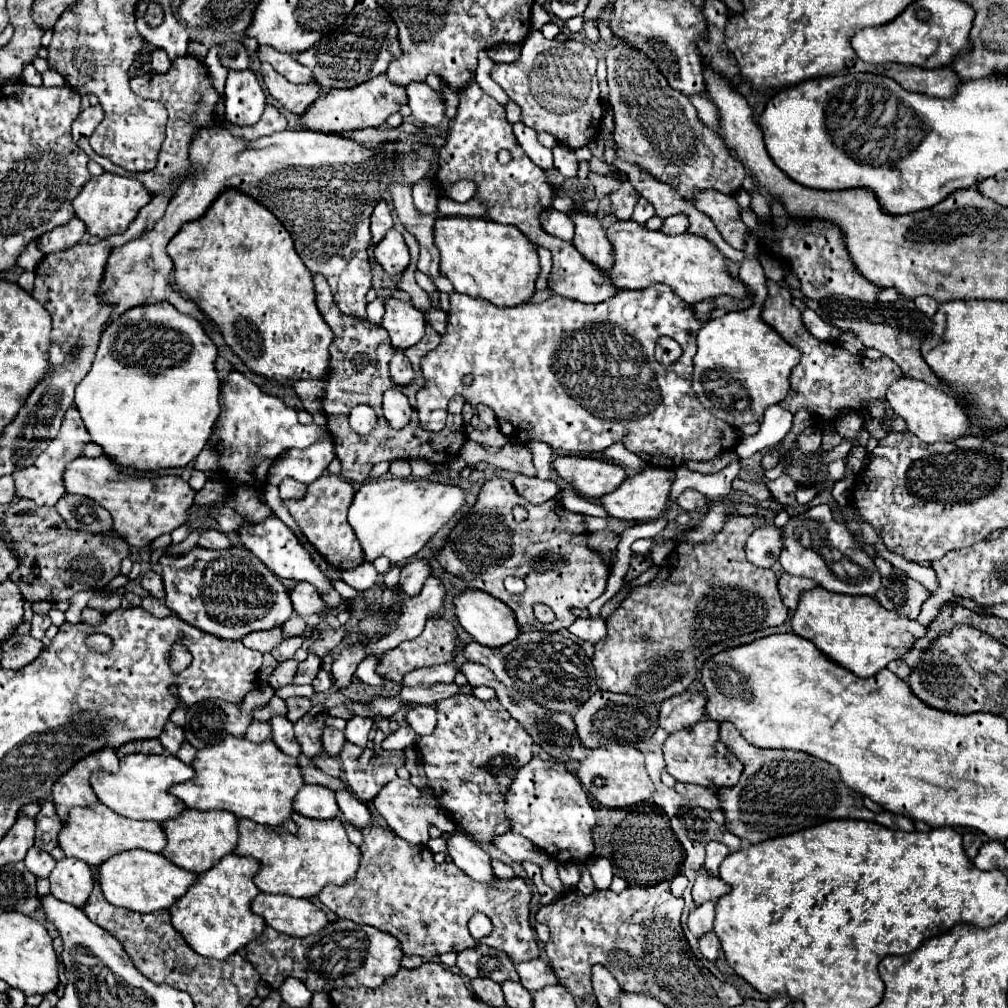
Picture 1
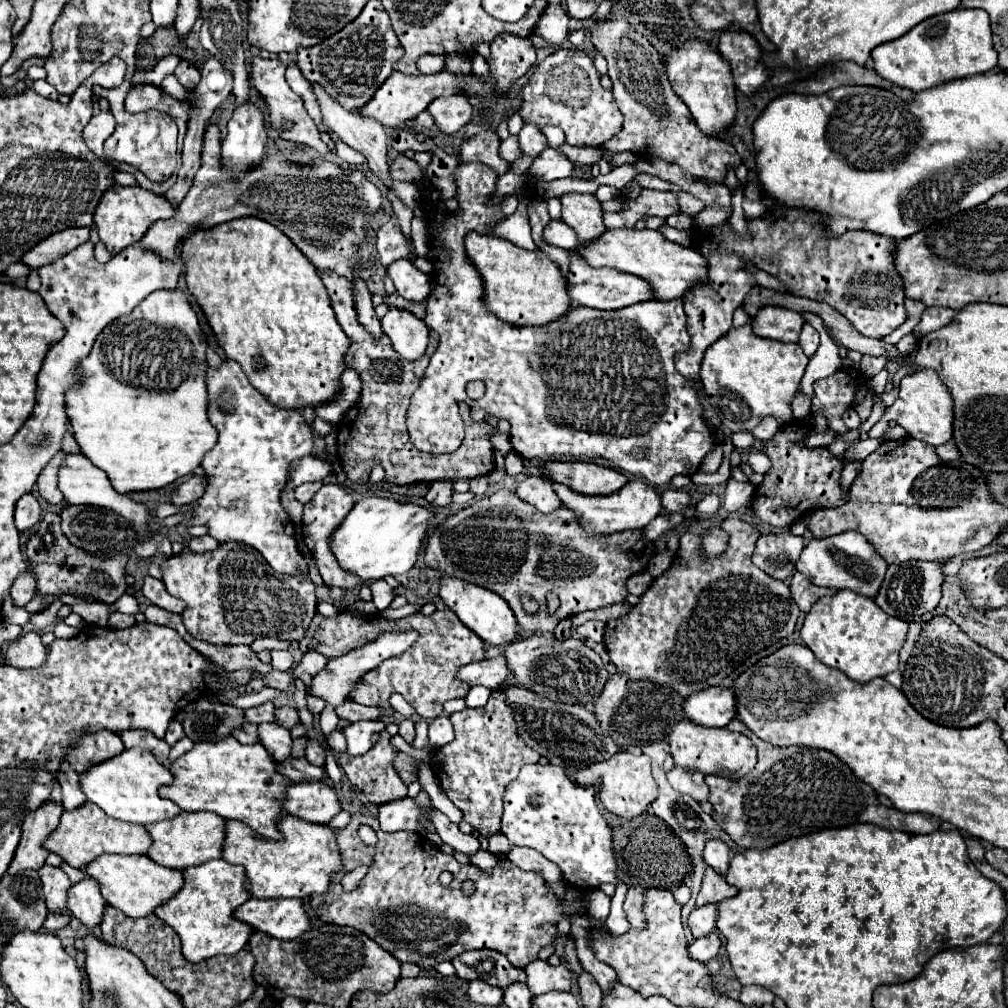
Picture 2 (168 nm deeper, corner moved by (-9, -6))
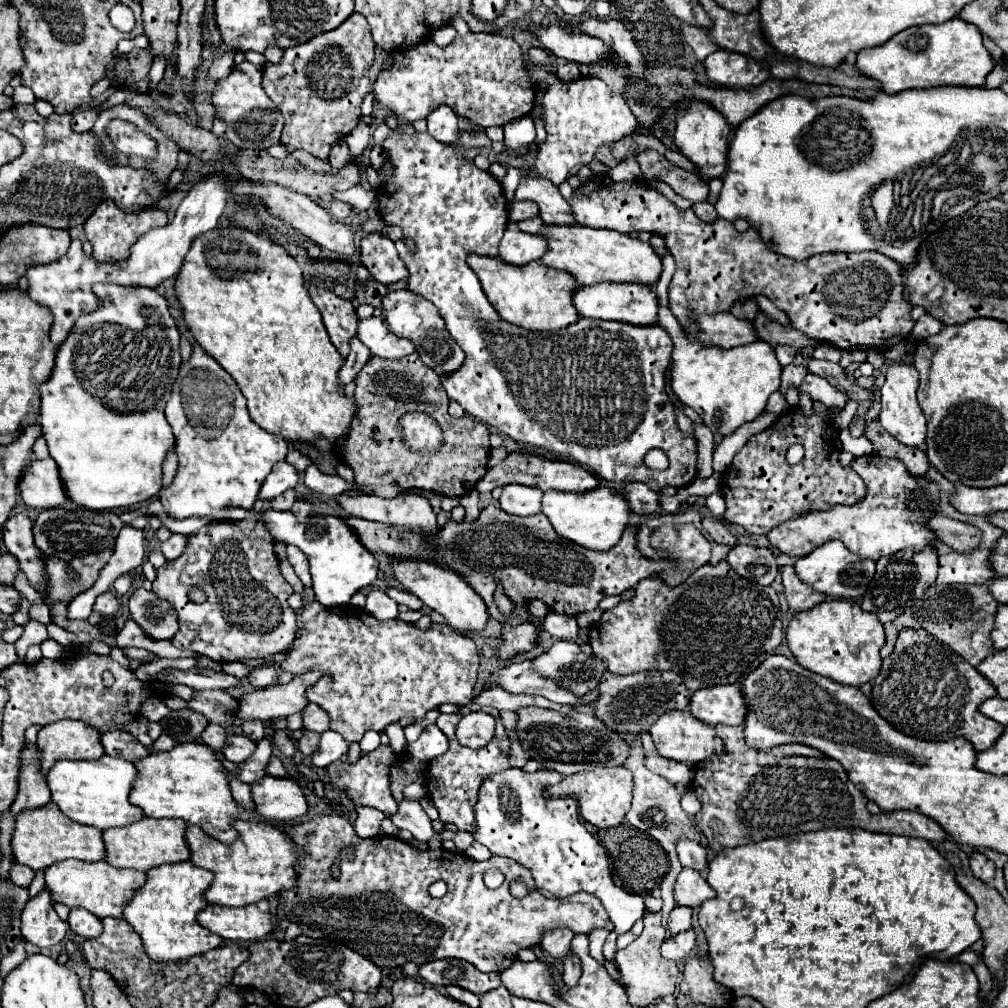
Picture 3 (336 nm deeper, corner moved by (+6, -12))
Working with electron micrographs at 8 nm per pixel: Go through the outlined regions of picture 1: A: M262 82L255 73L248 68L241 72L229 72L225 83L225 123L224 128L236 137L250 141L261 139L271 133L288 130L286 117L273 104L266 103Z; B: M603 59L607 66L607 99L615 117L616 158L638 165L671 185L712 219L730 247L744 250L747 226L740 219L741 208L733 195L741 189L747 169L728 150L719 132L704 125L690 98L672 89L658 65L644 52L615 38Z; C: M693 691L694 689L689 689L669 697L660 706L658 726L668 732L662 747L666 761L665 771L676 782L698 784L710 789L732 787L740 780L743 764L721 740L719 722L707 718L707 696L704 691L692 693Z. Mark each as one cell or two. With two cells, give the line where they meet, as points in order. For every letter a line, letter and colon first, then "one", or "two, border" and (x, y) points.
A: two, border (266, 103), (259, 120), (252, 125), (237, 126), (225, 122)
B: two, border (732, 195), (717, 189), (706, 188), (697, 191), (693, 195), (693, 201)
C: two, border (706, 718), (687, 726), (668, 734)

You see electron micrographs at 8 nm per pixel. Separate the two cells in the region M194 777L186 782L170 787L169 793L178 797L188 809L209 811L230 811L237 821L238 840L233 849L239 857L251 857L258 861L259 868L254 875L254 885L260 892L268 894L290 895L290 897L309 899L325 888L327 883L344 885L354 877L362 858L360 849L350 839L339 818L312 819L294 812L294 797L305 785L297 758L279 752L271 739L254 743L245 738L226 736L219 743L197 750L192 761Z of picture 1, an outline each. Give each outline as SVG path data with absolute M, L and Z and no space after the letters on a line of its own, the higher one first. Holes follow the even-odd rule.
M228 735L219 743L197 750L191 766L194 769L194 777L191 777L186 782L172 785L169 790L169 793L178 797L186 808L200 811L230 811L235 817L250 819L254 821L254 824L296 833L296 824L291 819L294 812L292 803L294 797L305 783L297 765L297 758L292 758L279 752L278 747L271 739L262 741L262 743L254 743L245 738Z
M293 812L291 819L296 824L296 833L257 825L247 818L238 818L238 840L233 852L239 857L251 857L258 861L259 868L253 880L260 892L311 900L316 898L327 883L340 886L354 877L362 854L359 847L348 839L339 818L312 819Z

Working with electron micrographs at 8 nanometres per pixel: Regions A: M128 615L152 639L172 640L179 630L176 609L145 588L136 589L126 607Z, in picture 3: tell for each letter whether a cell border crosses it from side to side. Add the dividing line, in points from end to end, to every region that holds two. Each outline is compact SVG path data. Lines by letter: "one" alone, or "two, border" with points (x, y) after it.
A: one

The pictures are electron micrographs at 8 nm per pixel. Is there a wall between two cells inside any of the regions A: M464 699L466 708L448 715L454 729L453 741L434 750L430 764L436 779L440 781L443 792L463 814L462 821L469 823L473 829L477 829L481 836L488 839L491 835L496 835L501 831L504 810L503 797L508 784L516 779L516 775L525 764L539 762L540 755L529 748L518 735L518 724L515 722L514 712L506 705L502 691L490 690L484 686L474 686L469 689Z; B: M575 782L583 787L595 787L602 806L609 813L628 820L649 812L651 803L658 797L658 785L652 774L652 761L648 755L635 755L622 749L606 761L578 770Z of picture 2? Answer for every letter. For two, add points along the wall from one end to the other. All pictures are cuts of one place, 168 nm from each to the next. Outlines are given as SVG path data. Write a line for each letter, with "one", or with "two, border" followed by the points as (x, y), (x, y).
A: two, border (492, 690), (488, 701), (484, 705), (478, 708), (466, 706)
B: one

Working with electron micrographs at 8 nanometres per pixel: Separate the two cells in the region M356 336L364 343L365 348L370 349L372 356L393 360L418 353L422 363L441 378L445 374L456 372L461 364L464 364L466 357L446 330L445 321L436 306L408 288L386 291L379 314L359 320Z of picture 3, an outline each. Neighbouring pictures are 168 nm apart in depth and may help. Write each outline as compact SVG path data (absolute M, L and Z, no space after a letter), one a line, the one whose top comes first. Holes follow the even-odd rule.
M408 288L386 291L379 315L392 334L412 341L415 353L418 353L422 363L437 373L437 376L442 378L445 374L454 373L464 364L466 354L446 330L445 321L436 306L424 297L409 291Z
M379 314L359 320L356 336L372 356L393 360L415 353L412 341L392 334Z

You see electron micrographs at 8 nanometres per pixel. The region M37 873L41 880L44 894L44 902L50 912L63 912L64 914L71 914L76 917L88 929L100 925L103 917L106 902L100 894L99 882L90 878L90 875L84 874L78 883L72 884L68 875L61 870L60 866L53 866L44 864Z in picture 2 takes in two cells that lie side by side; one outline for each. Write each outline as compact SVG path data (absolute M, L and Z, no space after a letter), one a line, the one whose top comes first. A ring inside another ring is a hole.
M44 864L37 873L41 880L44 902L50 912L63 912L70 914L67 906L67 891L72 885L68 875L60 866Z
M84 874L78 883L67 891L67 906L72 917L76 917L88 929L100 925L106 902L100 894L99 882Z

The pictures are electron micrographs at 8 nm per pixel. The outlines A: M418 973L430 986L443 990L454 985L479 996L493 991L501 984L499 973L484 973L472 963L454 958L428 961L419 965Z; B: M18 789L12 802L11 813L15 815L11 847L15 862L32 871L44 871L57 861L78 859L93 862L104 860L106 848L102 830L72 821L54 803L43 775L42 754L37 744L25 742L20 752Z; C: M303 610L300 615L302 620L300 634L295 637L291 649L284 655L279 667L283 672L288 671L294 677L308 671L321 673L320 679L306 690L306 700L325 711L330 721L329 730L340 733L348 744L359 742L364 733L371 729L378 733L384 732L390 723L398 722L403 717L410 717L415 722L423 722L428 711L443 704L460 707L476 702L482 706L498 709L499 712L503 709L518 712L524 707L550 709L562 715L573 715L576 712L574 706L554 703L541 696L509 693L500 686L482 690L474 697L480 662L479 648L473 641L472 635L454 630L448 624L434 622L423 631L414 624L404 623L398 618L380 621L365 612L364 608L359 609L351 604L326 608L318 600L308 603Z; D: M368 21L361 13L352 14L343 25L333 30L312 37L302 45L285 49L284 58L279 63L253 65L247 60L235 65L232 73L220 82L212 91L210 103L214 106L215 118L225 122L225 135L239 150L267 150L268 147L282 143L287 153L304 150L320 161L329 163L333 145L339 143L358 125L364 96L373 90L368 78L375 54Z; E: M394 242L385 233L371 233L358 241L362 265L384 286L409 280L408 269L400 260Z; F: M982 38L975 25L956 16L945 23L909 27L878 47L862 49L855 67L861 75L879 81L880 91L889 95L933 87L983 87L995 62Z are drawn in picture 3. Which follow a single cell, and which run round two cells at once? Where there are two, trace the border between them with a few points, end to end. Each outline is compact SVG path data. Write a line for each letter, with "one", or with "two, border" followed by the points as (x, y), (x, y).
A: one
B: two, border (50, 802), (35, 808), (24, 809), (15, 815)
C: one
D: two, border (262, 66), (260, 70), (261, 87), (282, 115), (280, 141)
E: one
F: one

